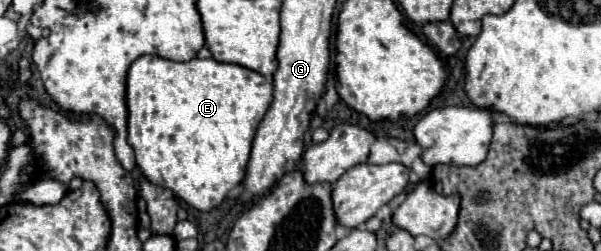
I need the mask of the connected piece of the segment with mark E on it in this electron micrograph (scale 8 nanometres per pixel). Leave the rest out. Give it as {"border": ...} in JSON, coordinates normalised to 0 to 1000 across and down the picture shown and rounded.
{"border":[[[233,223],[230,239],[220,247],[211,291],[210,331],[210,410],[213,430],[213,570],[223,590],[223,614],[226,614],[226,653],[233,669],[233,685],[253,725],[253,733],[263,733],[270,749],[283,749],[300,797],[306,797],[309,813],[316,813],[319,829],[329,829],[329,837],[353,837],[359,829],[373,789],[376,773],[406,717],[406,685],[409,685],[409,653],[413,653],[413,629],[416,629],[416,590],[419,590],[419,558],[423,558],[423,534],[426,534],[426,510],[433,494],[433,478],[439,470],[446,422],[453,406],[453,327],[443,319],[436,295],[423,287],[423,279],[413,279],[406,263],[396,263],[396,255],[373,255],[373,247],[359,247],[356,231],[346,231],[346,239],[333,239],[333,231],[319,231],[313,247],[290,247],[290,239],[276,239],[276,231],[266,231],[266,223]]]}

